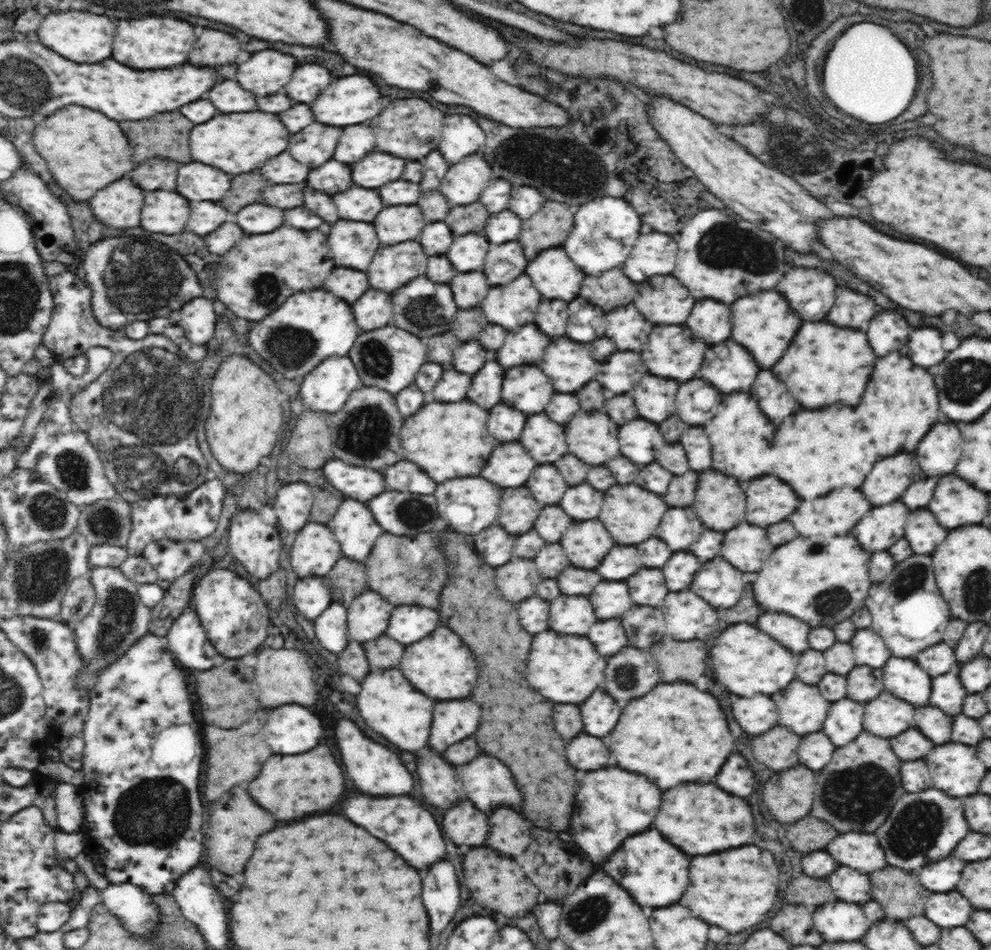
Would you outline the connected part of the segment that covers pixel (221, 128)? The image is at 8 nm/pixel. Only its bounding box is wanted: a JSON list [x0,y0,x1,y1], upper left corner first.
[190,112,290,174]

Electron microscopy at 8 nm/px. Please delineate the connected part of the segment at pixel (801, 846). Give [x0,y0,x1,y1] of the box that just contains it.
[786,816,838,852]

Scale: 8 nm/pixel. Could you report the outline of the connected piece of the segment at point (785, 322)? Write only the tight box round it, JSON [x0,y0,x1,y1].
[732,290,802,368]

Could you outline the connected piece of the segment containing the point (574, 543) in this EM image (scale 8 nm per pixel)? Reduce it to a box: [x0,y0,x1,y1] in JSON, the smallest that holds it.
[560,520,614,568]

